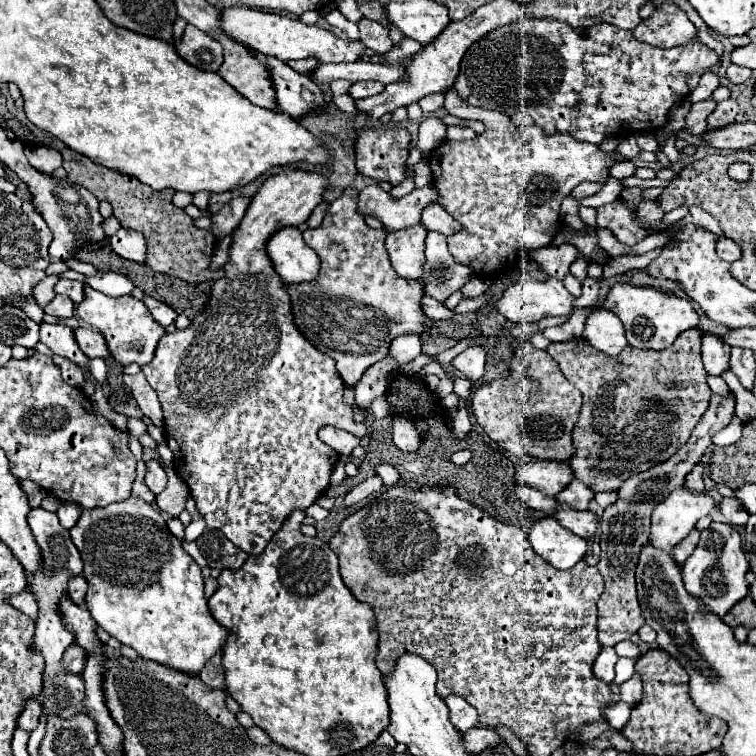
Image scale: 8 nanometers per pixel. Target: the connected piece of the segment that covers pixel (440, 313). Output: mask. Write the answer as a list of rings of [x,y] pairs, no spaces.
[[[424,295],[424,306],[422,306],[426,315],[433,320],[453,319],[457,313],[449,310],[444,304],[435,299]]]

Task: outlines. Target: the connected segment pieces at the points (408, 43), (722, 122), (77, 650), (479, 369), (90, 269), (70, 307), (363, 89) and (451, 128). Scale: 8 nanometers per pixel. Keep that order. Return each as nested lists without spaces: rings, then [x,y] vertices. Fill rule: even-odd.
[[[404,37],[404,39],[388,53],[388,57],[384,57],[384,59],[386,59],[384,63],[398,65],[400,59],[406,59],[406,57],[410,57],[410,55],[416,55],[416,53],[420,51],[420,47],[422,47],[422,45],[420,45],[418,41],[410,39],[410,37]]]
[[[726,99],[726,101],[718,103],[716,111],[708,117],[708,131],[722,129],[726,125],[736,123],[736,113],[738,113],[738,103],[734,99]]]
[[[72,643],[72,647],[68,647],[68,651],[64,653],[64,663],[70,667],[72,673],[82,673],[82,669],[86,665],[86,655],[84,653],[86,651],[76,643]]]
[[[468,347],[466,351],[462,351],[460,355],[456,355],[450,363],[454,369],[462,371],[472,385],[480,383],[484,377],[484,365],[486,365],[486,351],[482,347]]]
[[[69,259],[65,262],[70,267],[70,269],[82,273],[84,275],[91,275],[98,272],[98,270],[92,264],[84,263],[77,259]]]
[[[56,295],[46,307],[44,307],[46,315],[56,315],[56,317],[72,317],[74,315],[74,303],[70,301],[70,297],[64,295]]]
[[[358,81],[350,87],[350,95],[354,99],[366,99],[366,97],[372,97],[372,95],[378,95],[382,93],[384,89],[384,83],[376,83],[376,81]]]
[[[448,125],[448,139],[450,141],[464,141],[464,139],[474,139],[478,137],[478,133],[470,127],[462,127],[462,125]]]

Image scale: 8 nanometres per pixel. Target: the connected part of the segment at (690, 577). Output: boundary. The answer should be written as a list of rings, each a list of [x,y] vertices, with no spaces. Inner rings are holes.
[[[714,521],[708,529],[702,531],[696,551],[682,565],[682,579],[686,591],[702,601],[702,611],[722,619],[738,601],[742,601],[748,595],[746,571],[748,561],[742,549],[740,533],[732,525]]]

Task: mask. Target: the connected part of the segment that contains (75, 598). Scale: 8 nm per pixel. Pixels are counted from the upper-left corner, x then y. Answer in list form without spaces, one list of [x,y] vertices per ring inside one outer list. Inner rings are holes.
[[[80,575],[78,579],[72,579],[70,581],[70,591],[68,591],[72,603],[76,603],[78,607],[86,609],[86,603],[84,603],[84,595],[86,595],[86,579]]]

